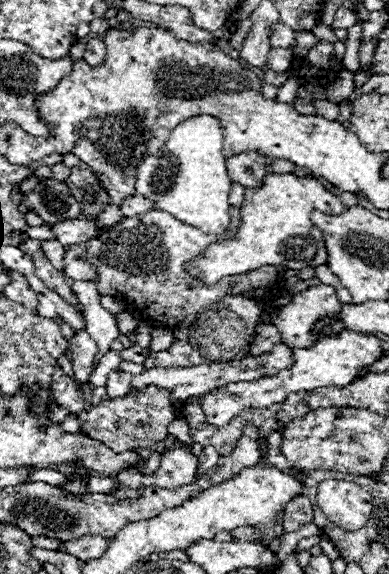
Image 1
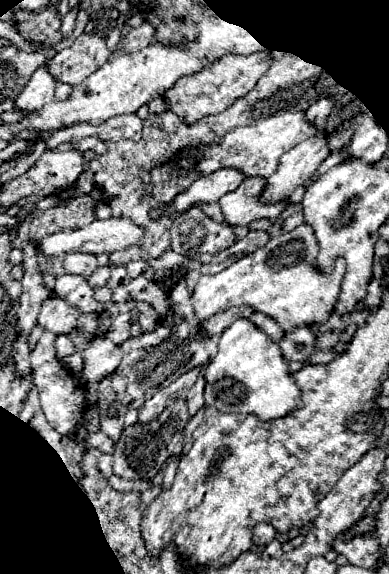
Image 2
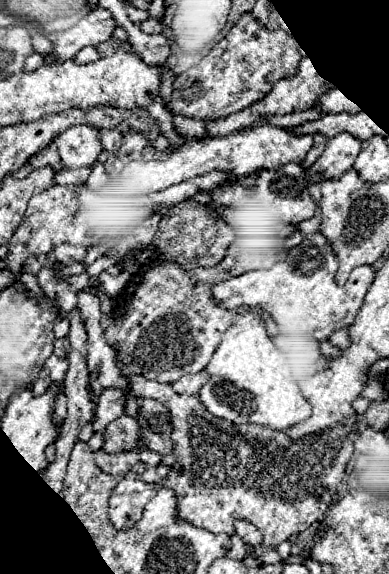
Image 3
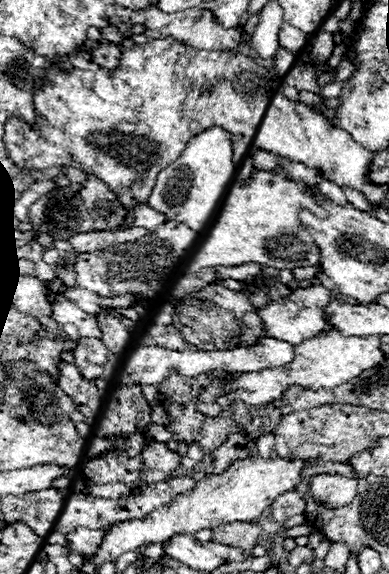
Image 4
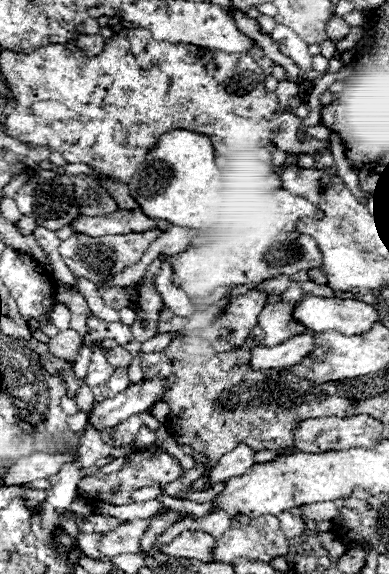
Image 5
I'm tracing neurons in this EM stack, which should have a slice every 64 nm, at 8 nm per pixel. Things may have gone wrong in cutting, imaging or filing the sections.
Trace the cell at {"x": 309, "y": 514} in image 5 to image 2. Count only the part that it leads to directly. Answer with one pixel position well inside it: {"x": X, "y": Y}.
{"x": 140, "y": 37}

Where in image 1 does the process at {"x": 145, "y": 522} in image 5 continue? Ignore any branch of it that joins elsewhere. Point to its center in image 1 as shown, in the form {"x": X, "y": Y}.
{"x": 92, "y": 547}

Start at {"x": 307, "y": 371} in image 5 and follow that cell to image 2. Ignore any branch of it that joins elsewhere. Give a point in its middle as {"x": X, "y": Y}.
{"x": 255, "y": 149}

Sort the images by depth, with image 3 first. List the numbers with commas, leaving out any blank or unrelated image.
3, 1, 4, 2, 5

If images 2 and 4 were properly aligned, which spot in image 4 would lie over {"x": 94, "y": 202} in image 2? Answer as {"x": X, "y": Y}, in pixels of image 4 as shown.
{"x": 147, "y": 408}

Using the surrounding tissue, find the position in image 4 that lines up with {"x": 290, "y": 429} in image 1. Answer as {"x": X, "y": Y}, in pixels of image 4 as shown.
{"x": 281, "y": 424}

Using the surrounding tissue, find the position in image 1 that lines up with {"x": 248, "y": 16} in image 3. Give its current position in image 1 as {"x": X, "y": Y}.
{"x": 380, "y": 477}

